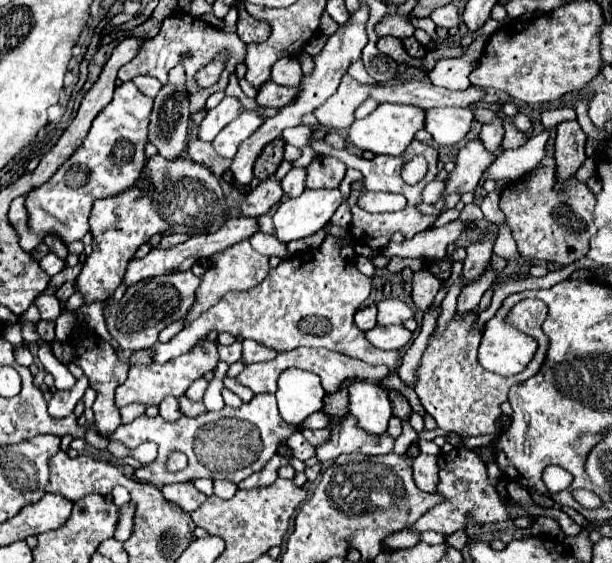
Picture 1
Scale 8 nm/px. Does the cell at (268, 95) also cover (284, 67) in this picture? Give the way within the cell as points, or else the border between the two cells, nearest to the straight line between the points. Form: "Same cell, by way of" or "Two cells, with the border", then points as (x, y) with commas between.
Two cells, with the border (271, 79), (273, 82), (275, 82), (275, 84), (280, 84), (281, 86), (286, 86), (289, 88), (298, 88)

